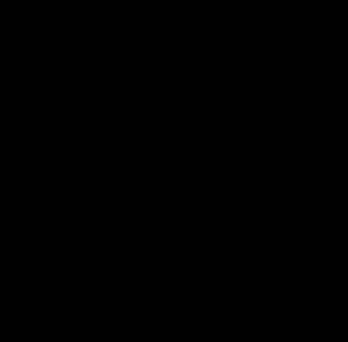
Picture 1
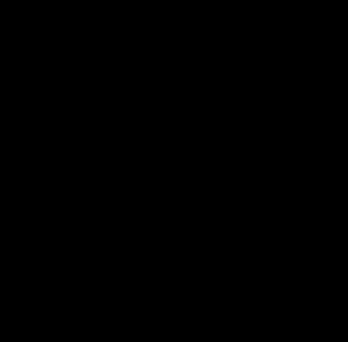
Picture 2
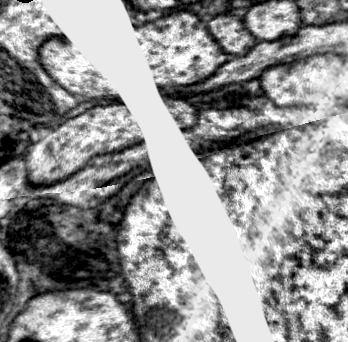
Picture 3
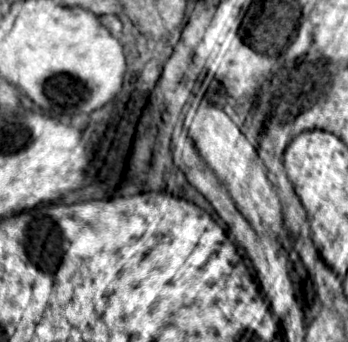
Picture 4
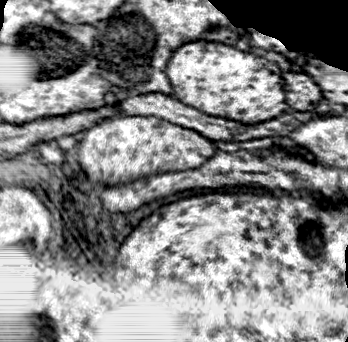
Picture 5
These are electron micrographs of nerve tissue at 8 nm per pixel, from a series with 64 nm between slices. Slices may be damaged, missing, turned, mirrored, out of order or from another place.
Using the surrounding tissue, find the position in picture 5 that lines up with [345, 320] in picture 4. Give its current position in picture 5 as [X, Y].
[327, 119]

